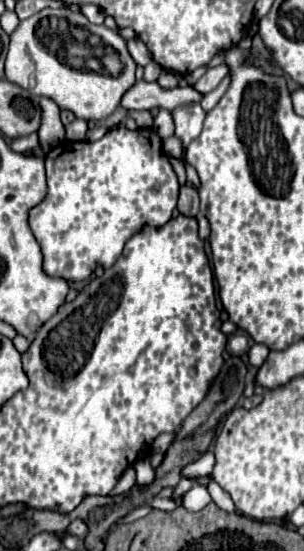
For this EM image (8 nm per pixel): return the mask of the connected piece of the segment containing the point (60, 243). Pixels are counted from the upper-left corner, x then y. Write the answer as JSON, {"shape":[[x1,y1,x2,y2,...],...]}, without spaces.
{"shape":[[119,127,95,143,65,141,65,145,47,153,45,167,49,191,43,203,31,209,29,225,45,255,43,269,51,277,63,277,69,283,87,279,97,263,111,267,121,255,127,239,135,235,145,223,161,227,173,217,171,213,177,205,179,183,171,163,163,155,161,139,153,129,129,131,127,127]]}

